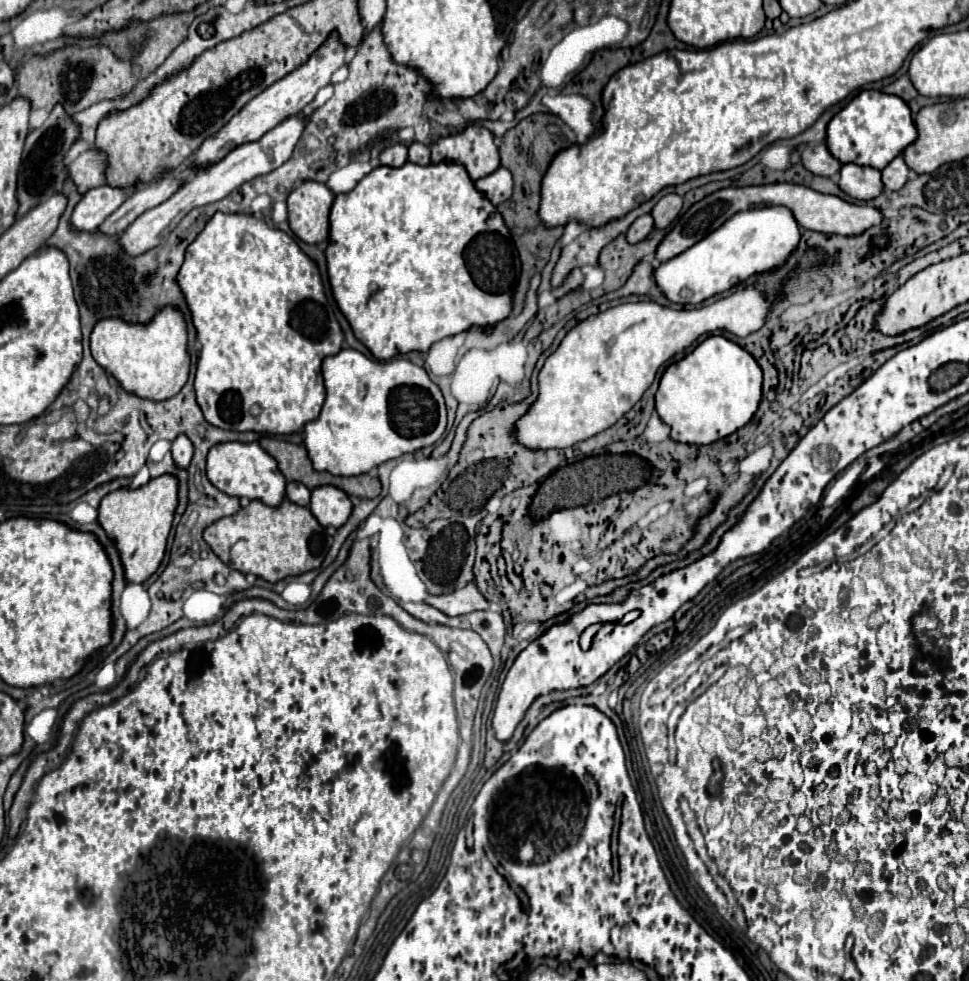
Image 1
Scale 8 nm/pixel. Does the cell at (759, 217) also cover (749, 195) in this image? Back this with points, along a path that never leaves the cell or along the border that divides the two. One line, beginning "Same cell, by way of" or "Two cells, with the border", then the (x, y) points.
Two cells, with the border (708, 236), (710, 232), (720, 228), (736, 212), (764, 206), (783, 206), (788, 208), (802, 230)

